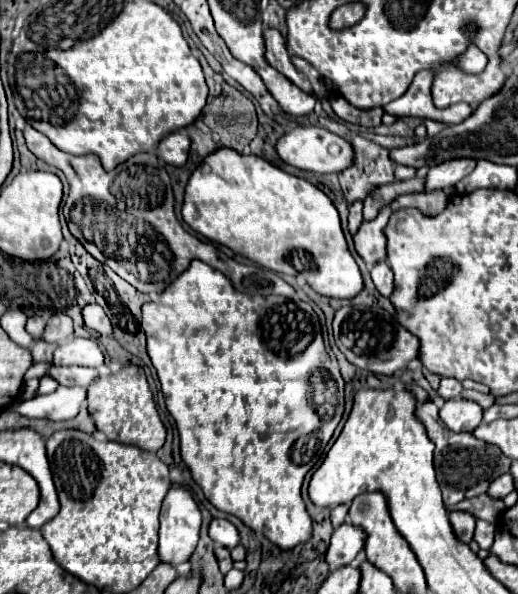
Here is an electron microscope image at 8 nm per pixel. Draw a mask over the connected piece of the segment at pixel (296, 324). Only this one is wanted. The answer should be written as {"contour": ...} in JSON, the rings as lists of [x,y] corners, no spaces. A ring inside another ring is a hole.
{"contour":[[[192,261],[190,269],[186,273],[182,273],[182,277],[178,277],[178,281],[174,281],[174,285],[170,285],[170,289],[162,291],[158,303],[142,305],[142,327],[144,327],[146,339],[148,339],[148,355],[152,359],[152,365],[156,367],[158,379],[162,383],[166,409],[174,417],[178,433],[180,433],[182,461],[190,469],[194,481],[202,487],[204,497],[216,509],[238,517],[252,531],[264,533],[266,539],[270,539],[276,547],[280,547],[284,551],[294,549],[300,543],[306,543],[312,537],[312,519],[310,519],[306,505],[302,501],[302,483],[304,483],[306,473],[312,467],[316,467],[318,459],[322,457],[322,453],[336,429],[336,421],[320,421],[318,413],[308,403],[308,379],[312,377],[312,373],[318,369],[326,369],[326,371],[334,369],[332,361],[324,349],[320,323],[318,323],[314,309],[312,309],[312,319],[310,319],[286,297],[278,297],[278,295],[246,297],[244,293],[234,291],[230,281],[226,281],[226,277],[222,273],[218,273],[212,267],[206,267],[202,261]]]}

